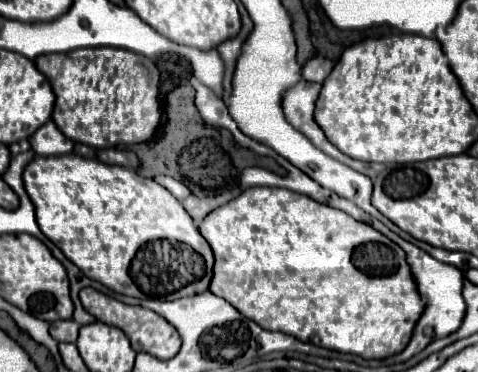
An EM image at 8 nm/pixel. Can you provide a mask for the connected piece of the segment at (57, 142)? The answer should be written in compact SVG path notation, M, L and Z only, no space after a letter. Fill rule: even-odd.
M49 120L47 124L43 124L31 138L31 148L39 154L39 156L57 156L57 154L67 154L73 150L73 142L67 140L67 136L63 136L59 132L59 128L55 126L53 120Z

